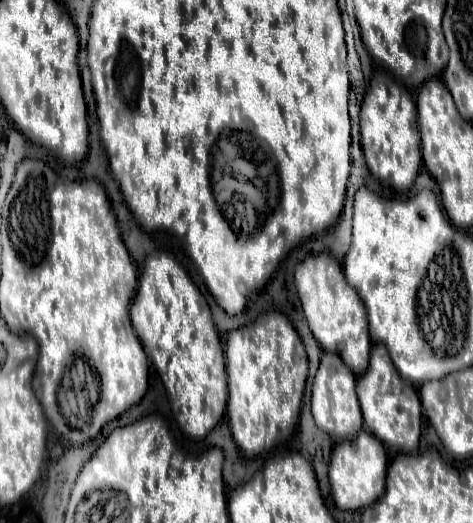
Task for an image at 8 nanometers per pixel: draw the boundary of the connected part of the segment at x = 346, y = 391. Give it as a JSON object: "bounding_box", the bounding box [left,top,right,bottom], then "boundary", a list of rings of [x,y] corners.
{"bounding_box":[312,353,362,441],"boundary":[[[324,353],[320,359],[320,369],[312,385],[312,415],[316,425],[326,431],[334,441],[354,437],[362,429],[362,411],[356,397],[356,375],[336,353]]]}

